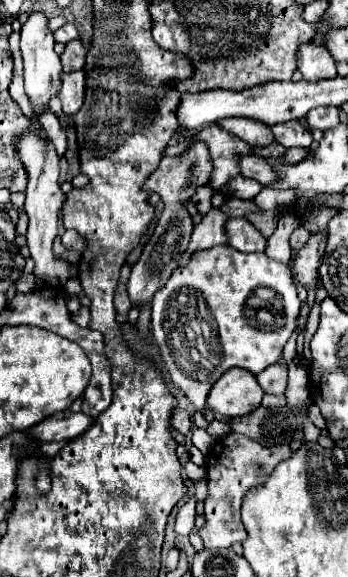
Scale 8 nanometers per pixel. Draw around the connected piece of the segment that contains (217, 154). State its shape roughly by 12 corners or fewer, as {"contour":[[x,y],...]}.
{"contour":[[205,126],[214,167],[207,184],[215,190],[239,175],[237,158],[253,154],[241,138]]}

